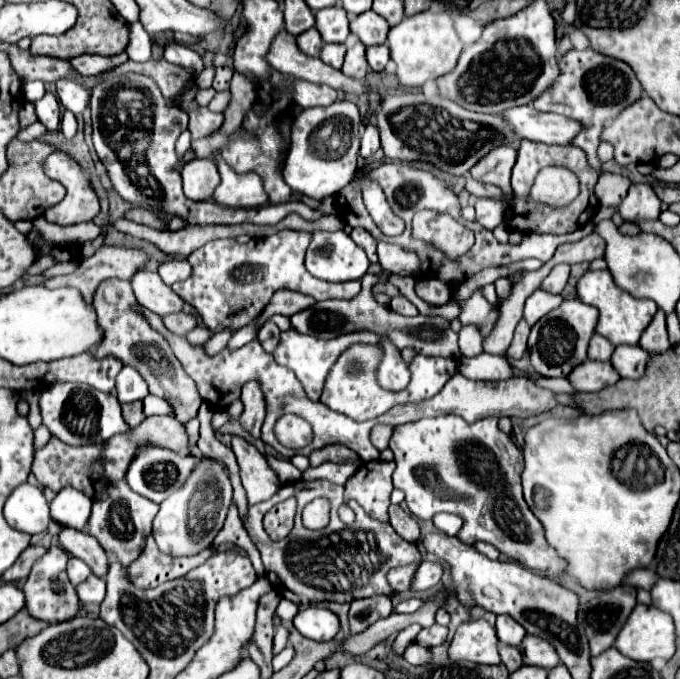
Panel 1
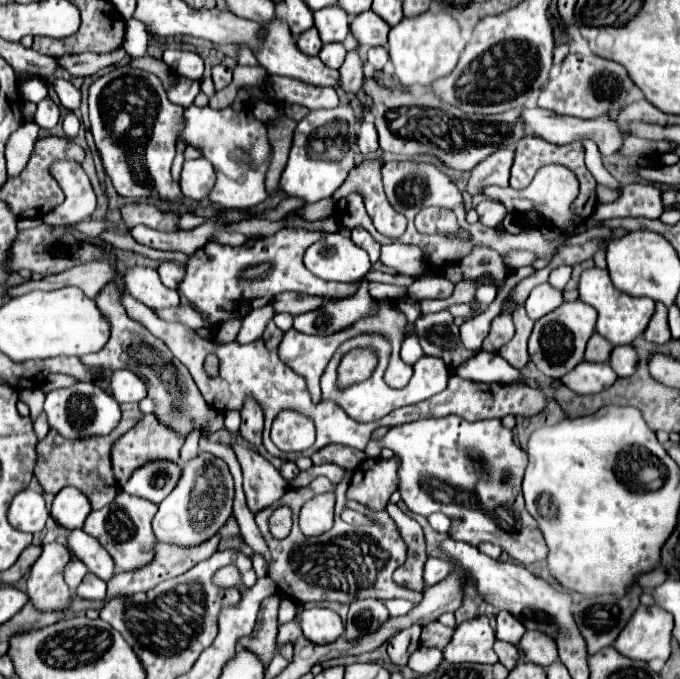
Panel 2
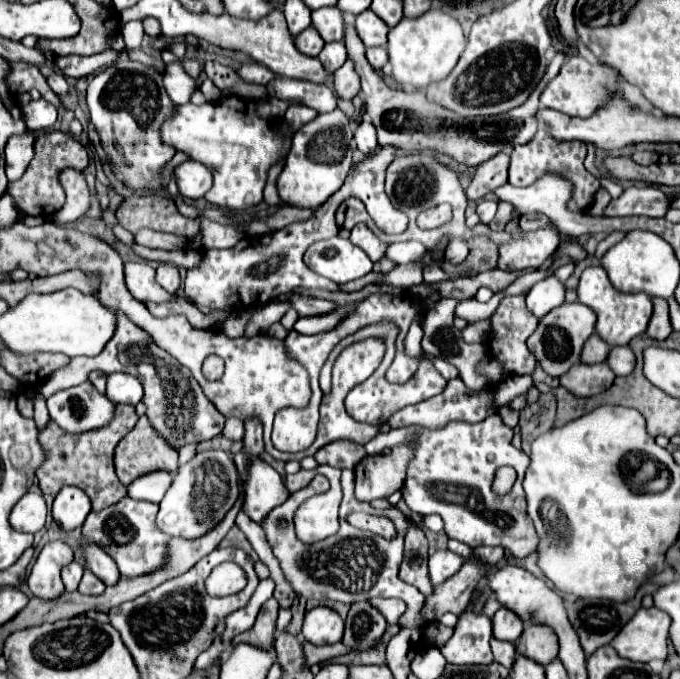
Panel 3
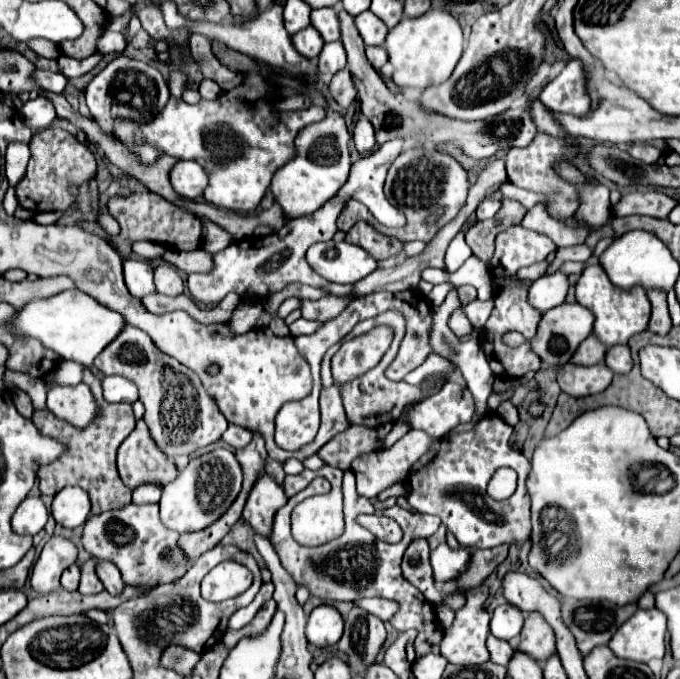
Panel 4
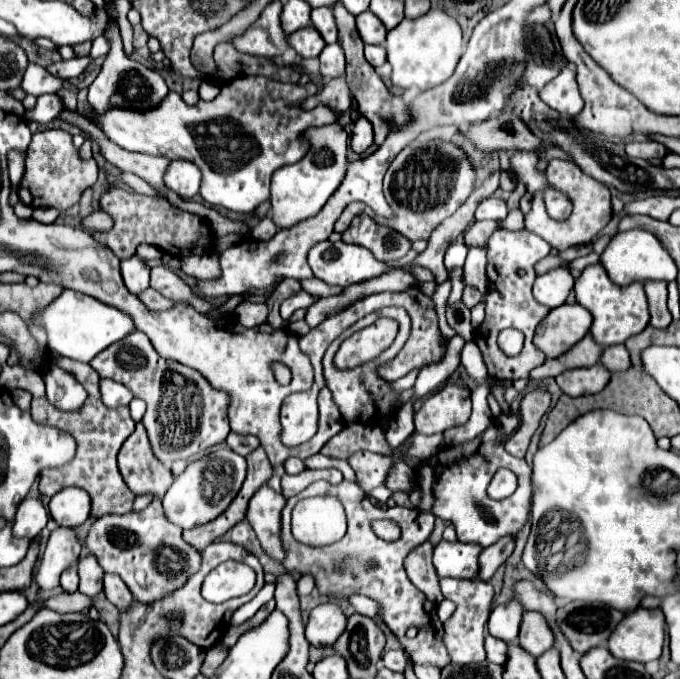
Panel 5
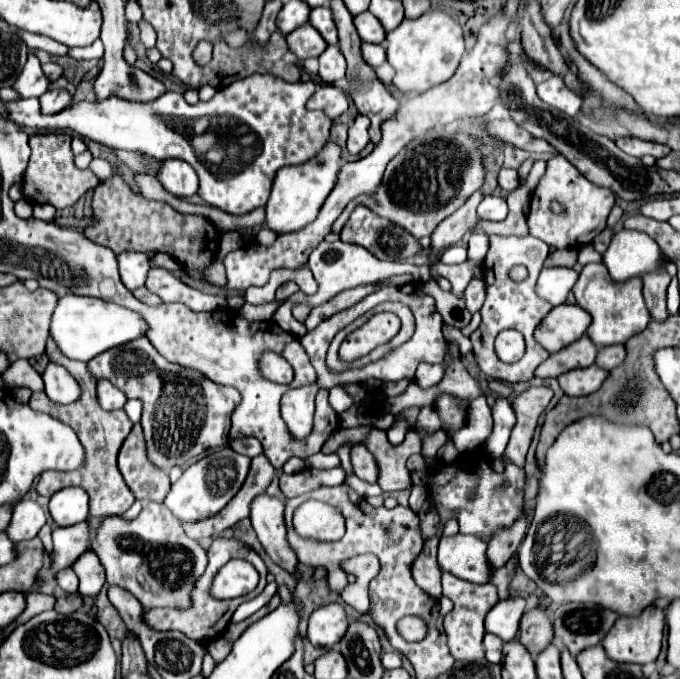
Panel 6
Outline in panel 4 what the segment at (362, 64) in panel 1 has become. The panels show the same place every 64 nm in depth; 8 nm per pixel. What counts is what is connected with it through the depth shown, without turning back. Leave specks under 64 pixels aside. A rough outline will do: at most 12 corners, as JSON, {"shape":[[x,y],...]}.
{"shape":[[348,68],[334,74],[330,94],[342,108],[356,100]]}

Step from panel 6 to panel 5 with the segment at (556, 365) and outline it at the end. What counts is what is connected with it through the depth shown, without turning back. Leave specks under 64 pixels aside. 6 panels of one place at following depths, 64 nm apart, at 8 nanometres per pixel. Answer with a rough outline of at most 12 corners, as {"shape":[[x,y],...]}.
{"shape":[[588,334],[556,360],[546,360],[530,378],[558,376],[568,368],[600,362],[602,346]]}

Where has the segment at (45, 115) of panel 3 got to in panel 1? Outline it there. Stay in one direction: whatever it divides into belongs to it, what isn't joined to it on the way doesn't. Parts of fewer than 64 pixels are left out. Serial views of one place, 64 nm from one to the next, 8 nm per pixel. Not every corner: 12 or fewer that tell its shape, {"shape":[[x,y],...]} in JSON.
{"shape":[[52,92],[32,102],[38,120],[58,130],[58,100]]}

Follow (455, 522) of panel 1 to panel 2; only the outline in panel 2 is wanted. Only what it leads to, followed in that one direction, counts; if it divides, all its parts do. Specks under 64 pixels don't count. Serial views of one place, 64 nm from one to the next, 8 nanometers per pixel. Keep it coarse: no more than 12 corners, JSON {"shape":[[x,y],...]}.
{"shape":[[444,514],[428,516],[428,522],[438,532],[450,532],[452,520]]}

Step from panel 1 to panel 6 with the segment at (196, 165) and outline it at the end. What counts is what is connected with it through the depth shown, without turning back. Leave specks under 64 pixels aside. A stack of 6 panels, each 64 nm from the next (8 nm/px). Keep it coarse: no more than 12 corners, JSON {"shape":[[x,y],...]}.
{"shape":[[164,160],[158,180],[178,198],[198,192],[198,174],[184,160]]}

